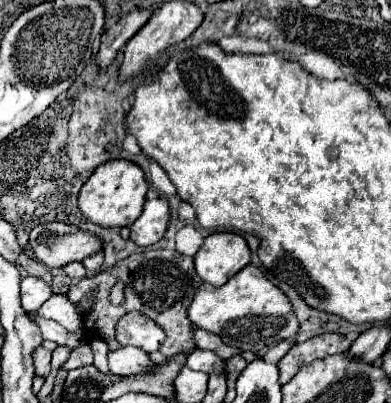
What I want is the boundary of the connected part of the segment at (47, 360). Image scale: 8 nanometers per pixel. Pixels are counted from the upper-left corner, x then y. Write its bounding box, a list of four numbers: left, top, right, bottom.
[34,346,52,377]

